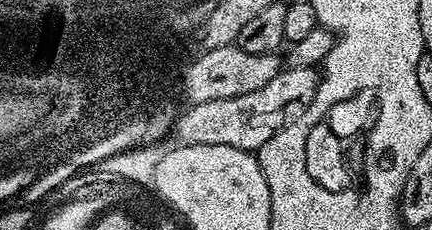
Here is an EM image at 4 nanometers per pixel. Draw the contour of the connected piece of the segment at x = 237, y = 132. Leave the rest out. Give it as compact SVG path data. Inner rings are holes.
M291 67L279 70L268 85L255 89L252 93L244 93L240 97L224 97L216 101L204 101L203 103L190 103L189 106L179 114L174 122L172 130L172 139L179 147L188 145L232 145L232 149L244 149L251 153L256 153L276 133L284 130L289 123L293 123L309 103L316 97L320 75L313 67Z

